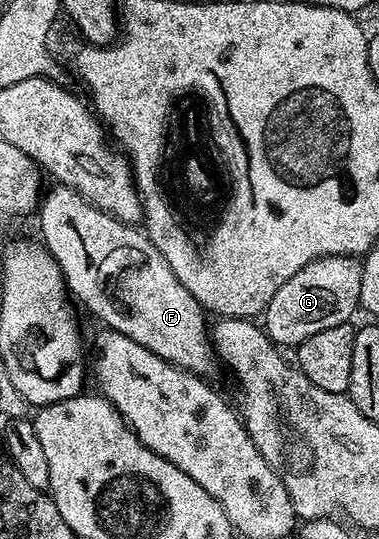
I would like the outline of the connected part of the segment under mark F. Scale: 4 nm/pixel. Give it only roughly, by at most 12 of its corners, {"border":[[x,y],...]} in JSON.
{"border":[[44,193],[72,299],[184,372],[219,368],[206,309],[140,227]]}

